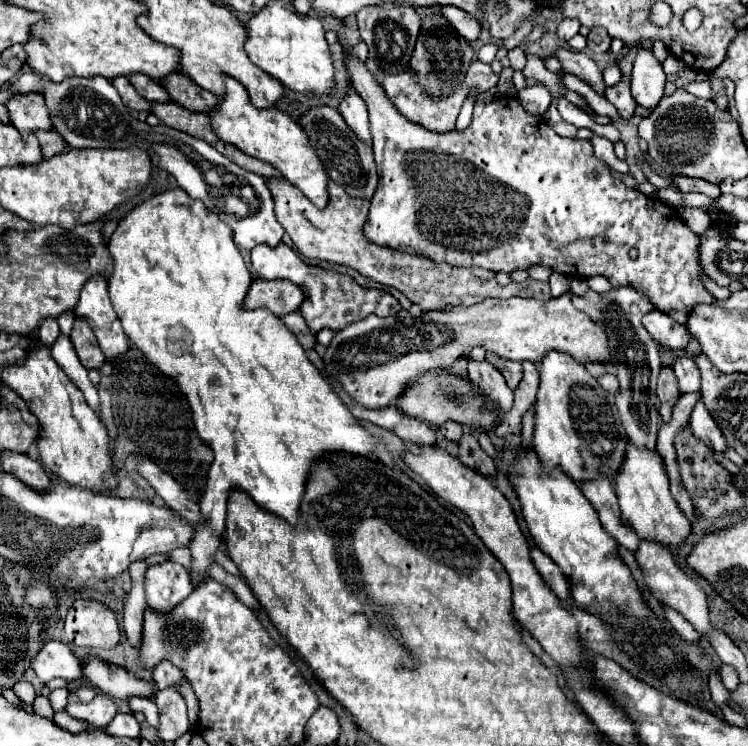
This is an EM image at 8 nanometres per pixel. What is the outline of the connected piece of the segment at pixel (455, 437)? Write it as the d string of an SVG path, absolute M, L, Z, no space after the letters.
M445 422L441 428L439 428L439 432L447 438L447 440L451 440L451 442L459 442L461 440L461 436L465 434L465 428L461 426L461 424L457 424L457 422Z

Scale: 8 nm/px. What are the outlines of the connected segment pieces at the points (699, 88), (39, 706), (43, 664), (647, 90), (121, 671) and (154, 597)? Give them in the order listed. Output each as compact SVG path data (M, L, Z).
M701 80L701 82L689 82L683 86L683 90L687 90L689 94L695 94L699 98L709 98L711 96L711 88L709 88L709 82L707 80Z
M37 696L33 708L35 708L35 712L37 712L39 716L43 716L43 718L53 718L53 714L55 714L47 696Z
M47 642L31 666L41 682L49 682L51 678L75 682L83 678L83 658L77 658L65 642Z
M641 48L633 60L631 68L631 92L639 106L655 108L663 98L665 72L661 62L653 56L651 50Z
M89 656L85 660L85 676L91 686L99 688L103 694L107 694L111 698L121 698L121 700L129 700L131 696L151 698L157 690L151 682L137 678L135 674L127 672L125 668L107 664L93 656Z
M163 562L149 566L145 574L145 590L147 590L147 604L155 610L171 610L179 602L183 602L191 590L189 572L177 562Z

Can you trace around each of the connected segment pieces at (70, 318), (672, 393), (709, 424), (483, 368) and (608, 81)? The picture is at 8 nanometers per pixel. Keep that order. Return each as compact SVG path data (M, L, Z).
M71 311L64 312L61 316L59 316L59 318L57 318L57 321L60 326L61 333L70 336L75 321L74 313Z
M663 366L660 370L656 395L661 402L671 402L671 404L677 404L679 396L681 396L681 390L678 388L676 376L671 367Z
M699 402L689 418L691 430L697 438L701 438L703 442L711 444L711 448L719 454L725 454L725 450L729 448L727 440L723 440L723 432L719 432L719 426L715 426L715 420L711 420L711 414L707 412L707 408L703 408L703 402Z
M469 358L467 370L469 370L469 378L473 386L477 386L491 400L495 400L503 412L509 412L513 408L513 390L505 384L505 378L491 362L487 360L477 362Z
M614 62L609 63L603 72L603 80L607 87L615 85L619 82L621 78L621 73L619 68Z

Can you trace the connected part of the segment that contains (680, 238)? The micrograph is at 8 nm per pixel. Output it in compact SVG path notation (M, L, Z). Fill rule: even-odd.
M345 50L343 62L353 88L367 104L379 170L379 186L365 224L365 236L371 242L419 254L433 262L481 266L493 272L527 270L543 264L559 274L577 278L605 276L613 288L639 288L659 312L683 326L687 326L687 312L695 304L715 302L715 296L701 282L699 236L689 230L675 208L659 198L649 198L635 188L627 188L619 178L613 178L607 164L593 154L589 140L557 136L543 118L525 112L517 96L499 96L491 102L477 100L473 120L465 130L447 134L431 132L409 122L387 100L383 86L355 54ZM631 250L637 250L637 258L631 258Z

